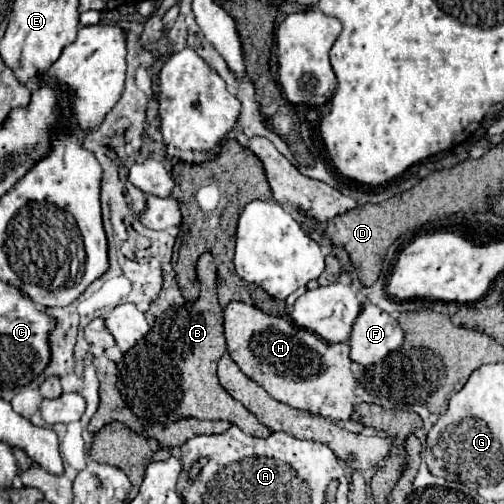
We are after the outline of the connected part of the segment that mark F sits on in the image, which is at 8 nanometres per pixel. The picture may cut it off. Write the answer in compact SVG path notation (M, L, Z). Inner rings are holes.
M363 301L349 337L351 359L359 365L373 365L395 351L401 343L403 331L399 329L397 319L369 301Z

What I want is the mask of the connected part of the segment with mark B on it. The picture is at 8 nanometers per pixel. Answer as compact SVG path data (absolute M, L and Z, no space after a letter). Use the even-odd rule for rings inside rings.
M203 253L197 261L197 279L201 283L201 295L195 303L181 299L181 291L175 277L163 273L163 289L157 301L151 303L145 313L149 321L149 333L129 349L119 369L117 389L123 395L127 407L145 423L173 423L179 419L195 417L205 421L225 419L237 425L243 433L255 437L269 437L271 431L257 421L239 401L235 401L217 381L217 361L227 353L223 339L223 309L217 303L217 267L211 253Z

